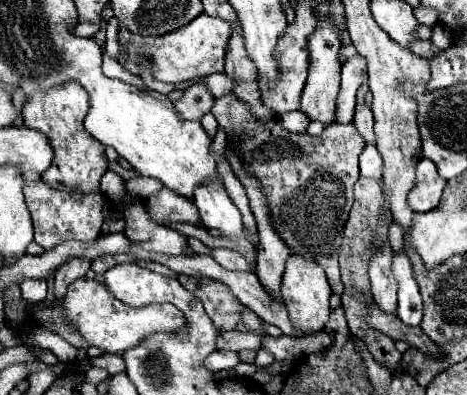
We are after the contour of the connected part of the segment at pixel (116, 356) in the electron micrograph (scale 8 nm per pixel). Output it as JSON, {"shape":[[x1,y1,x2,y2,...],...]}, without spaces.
{"shape":[[105,353,101,357,91,359,91,365,105,367,109,371,109,375,117,375,117,373,125,371,125,359,121,353]]}

